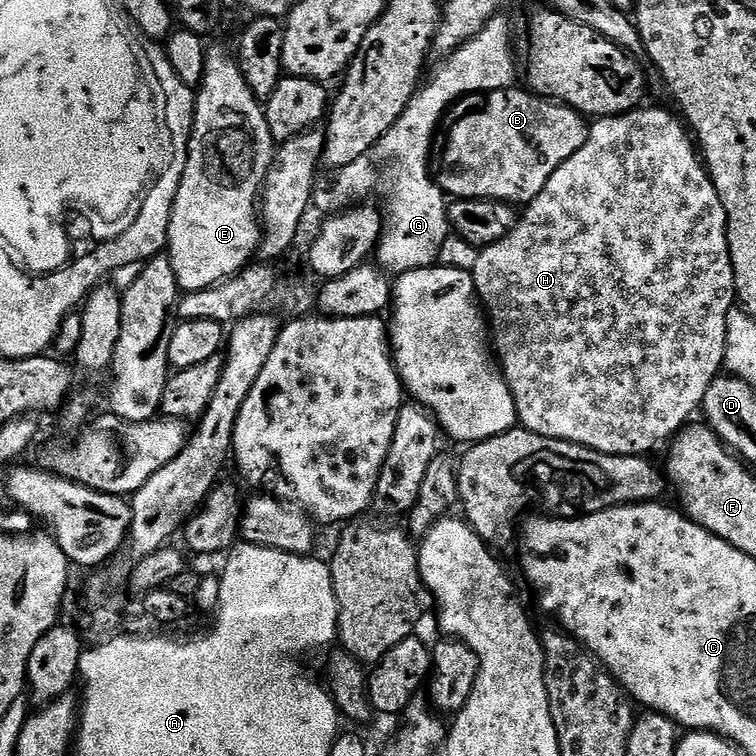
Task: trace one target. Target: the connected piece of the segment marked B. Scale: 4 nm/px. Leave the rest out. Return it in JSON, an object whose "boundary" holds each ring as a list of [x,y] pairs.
{"boundary":[[[513,86],[499,92],[487,93],[488,105],[464,116],[448,132],[448,145],[444,148],[444,161],[440,164],[438,183],[445,197],[457,200],[501,200],[513,206],[527,206],[542,186],[550,182],[550,174],[570,158],[588,137],[589,121],[575,108],[537,96],[523,87]]]}

